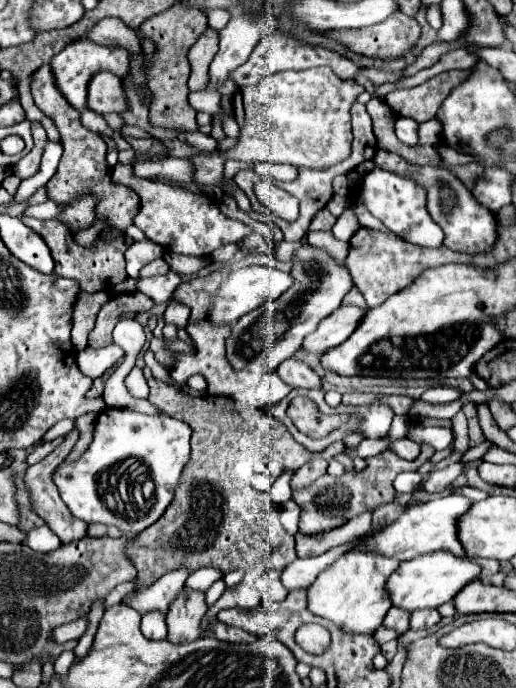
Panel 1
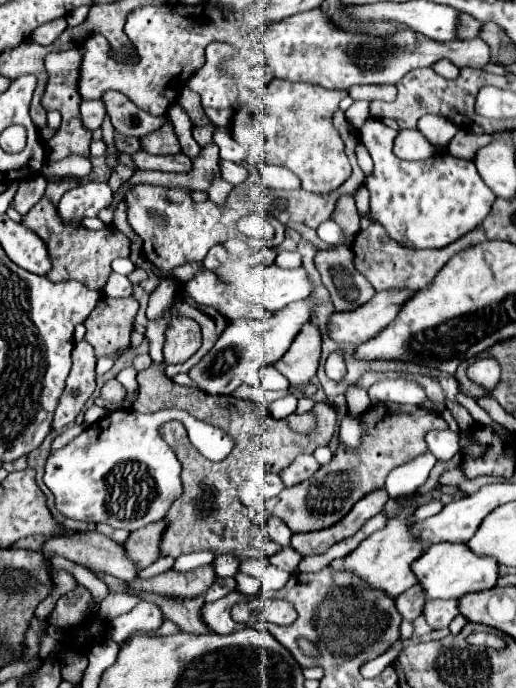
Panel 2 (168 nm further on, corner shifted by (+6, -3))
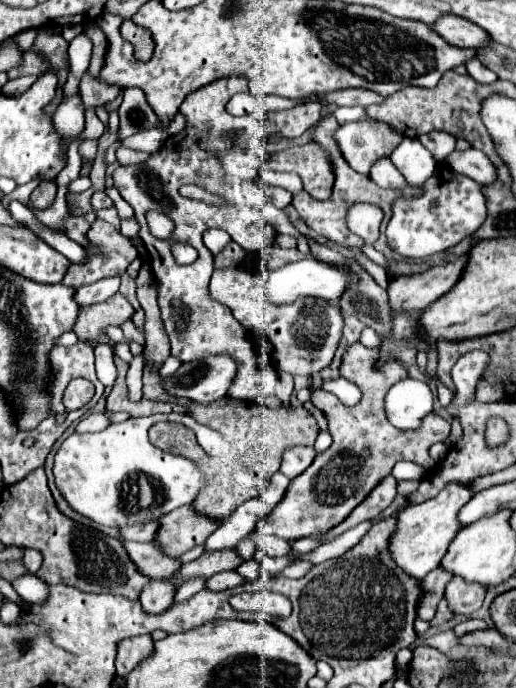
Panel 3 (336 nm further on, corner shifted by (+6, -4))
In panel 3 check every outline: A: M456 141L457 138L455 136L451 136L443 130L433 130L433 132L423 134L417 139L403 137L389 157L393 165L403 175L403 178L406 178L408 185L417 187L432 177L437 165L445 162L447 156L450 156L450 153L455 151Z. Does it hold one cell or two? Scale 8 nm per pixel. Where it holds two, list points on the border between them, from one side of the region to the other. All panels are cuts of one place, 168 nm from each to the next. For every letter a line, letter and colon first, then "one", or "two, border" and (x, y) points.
A: two, border (416, 139), (431, 153), (438, 163)

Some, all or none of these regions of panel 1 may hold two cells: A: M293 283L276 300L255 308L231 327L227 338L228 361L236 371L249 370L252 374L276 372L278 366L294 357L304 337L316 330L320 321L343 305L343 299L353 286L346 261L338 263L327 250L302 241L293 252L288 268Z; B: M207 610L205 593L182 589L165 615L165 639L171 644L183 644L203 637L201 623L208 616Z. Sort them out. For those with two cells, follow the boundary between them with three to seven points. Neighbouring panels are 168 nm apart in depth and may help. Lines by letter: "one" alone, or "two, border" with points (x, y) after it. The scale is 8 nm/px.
A: one
B: one

